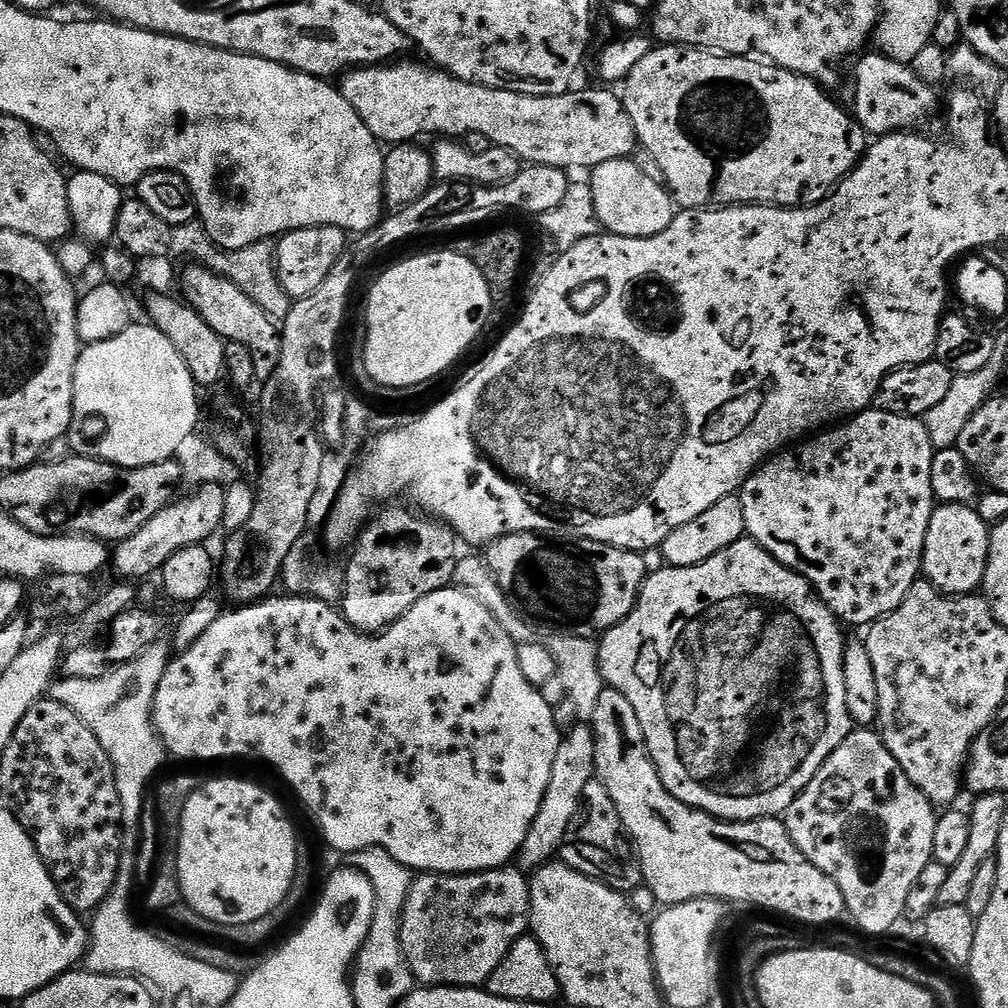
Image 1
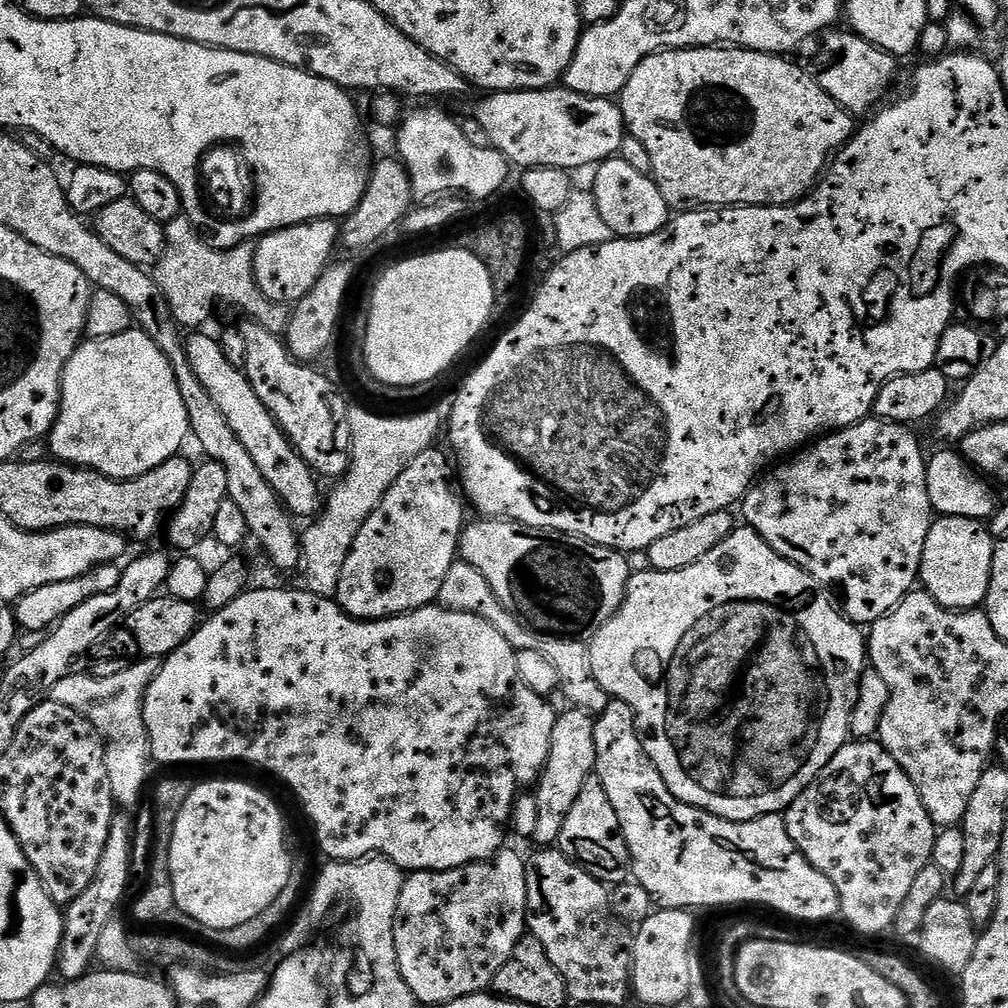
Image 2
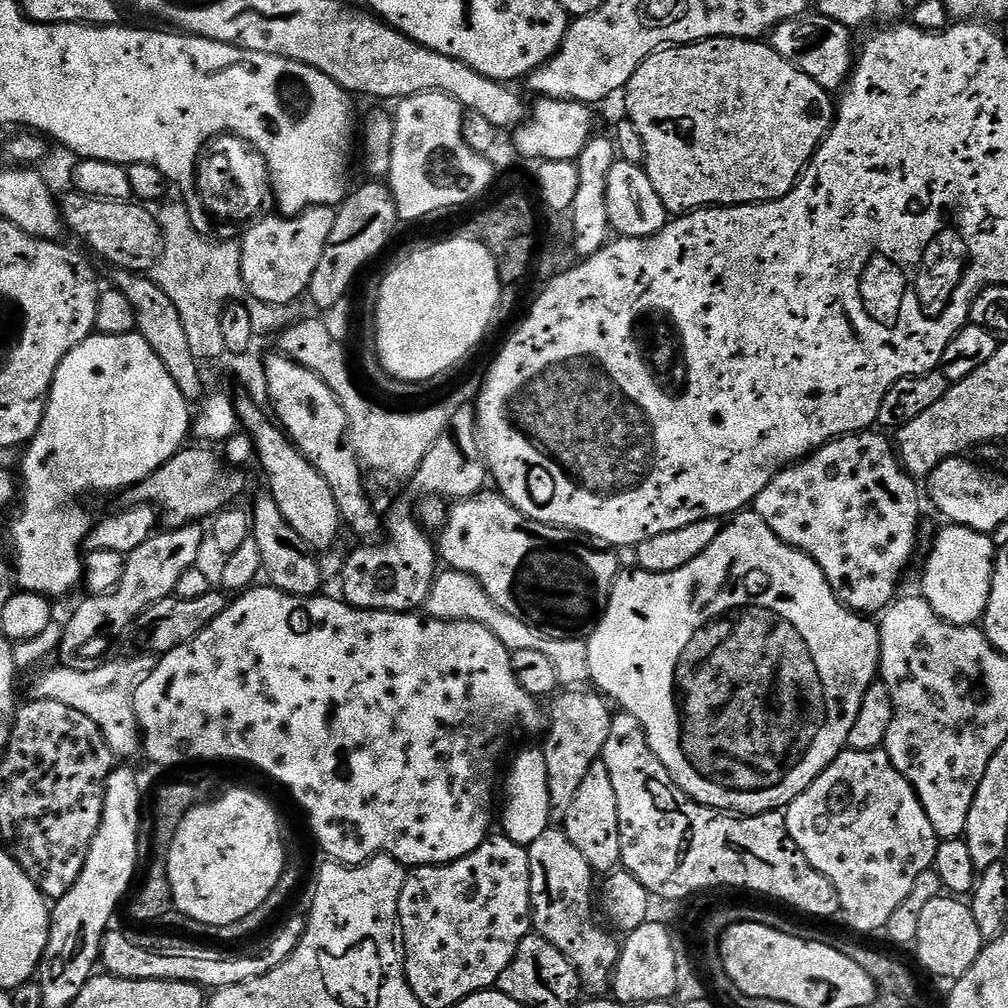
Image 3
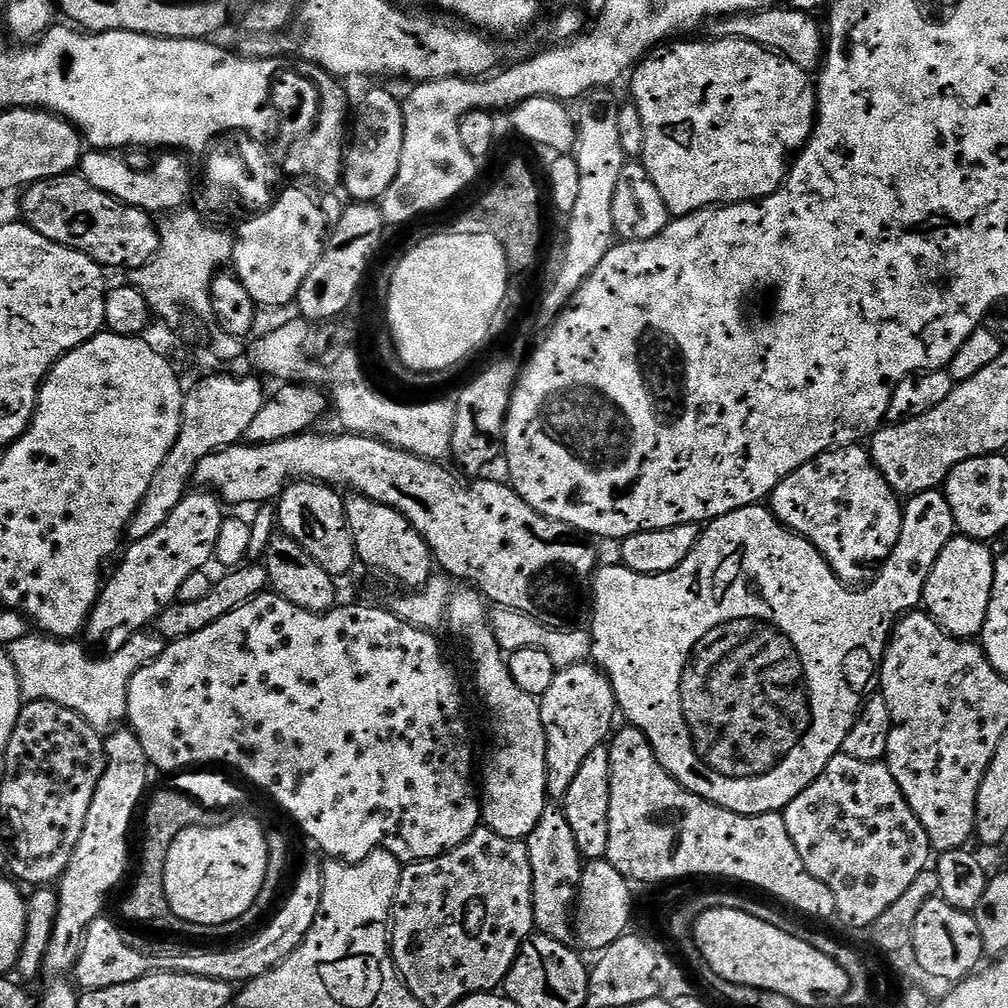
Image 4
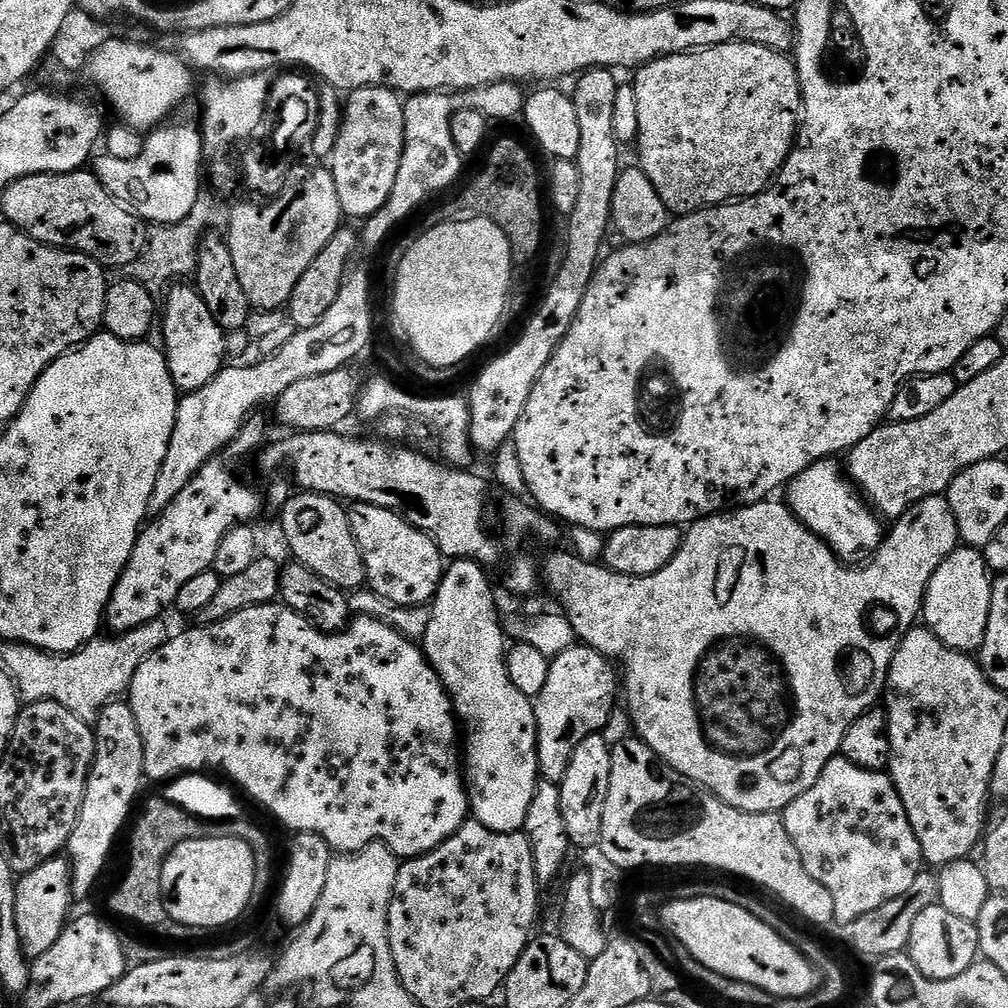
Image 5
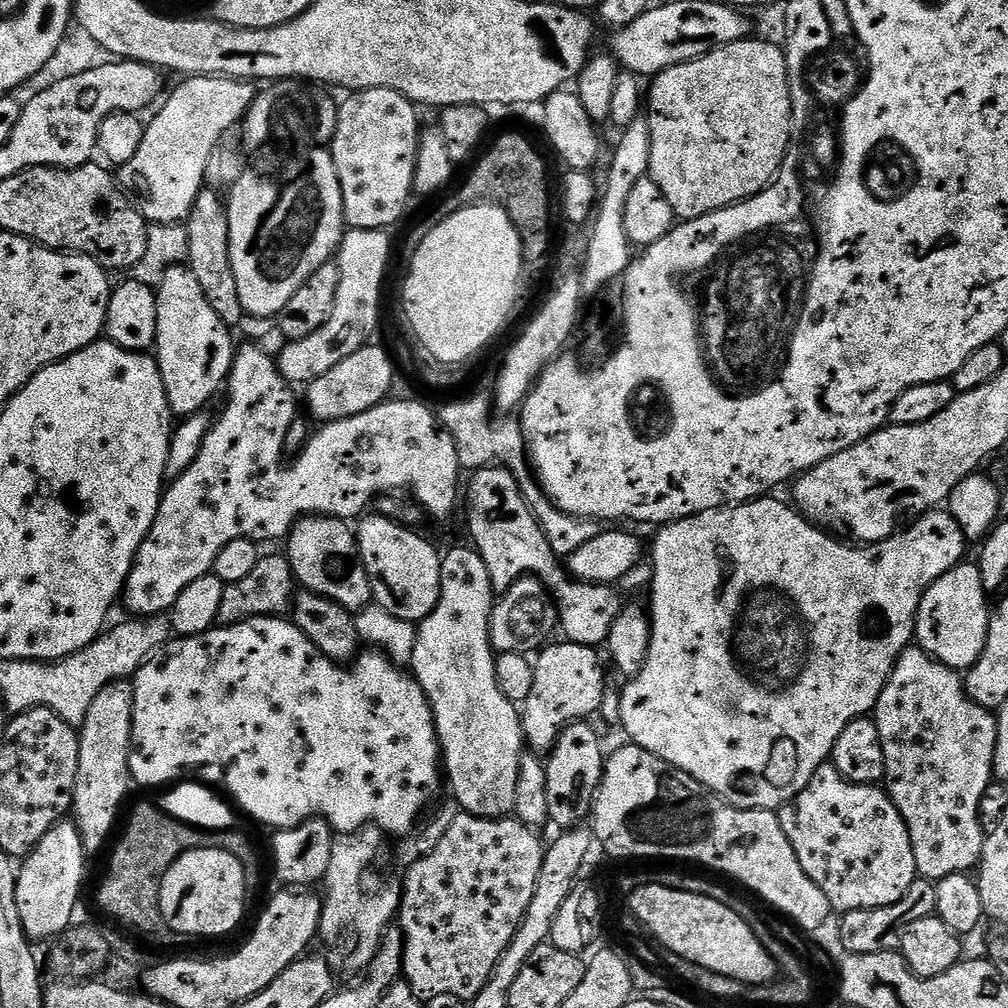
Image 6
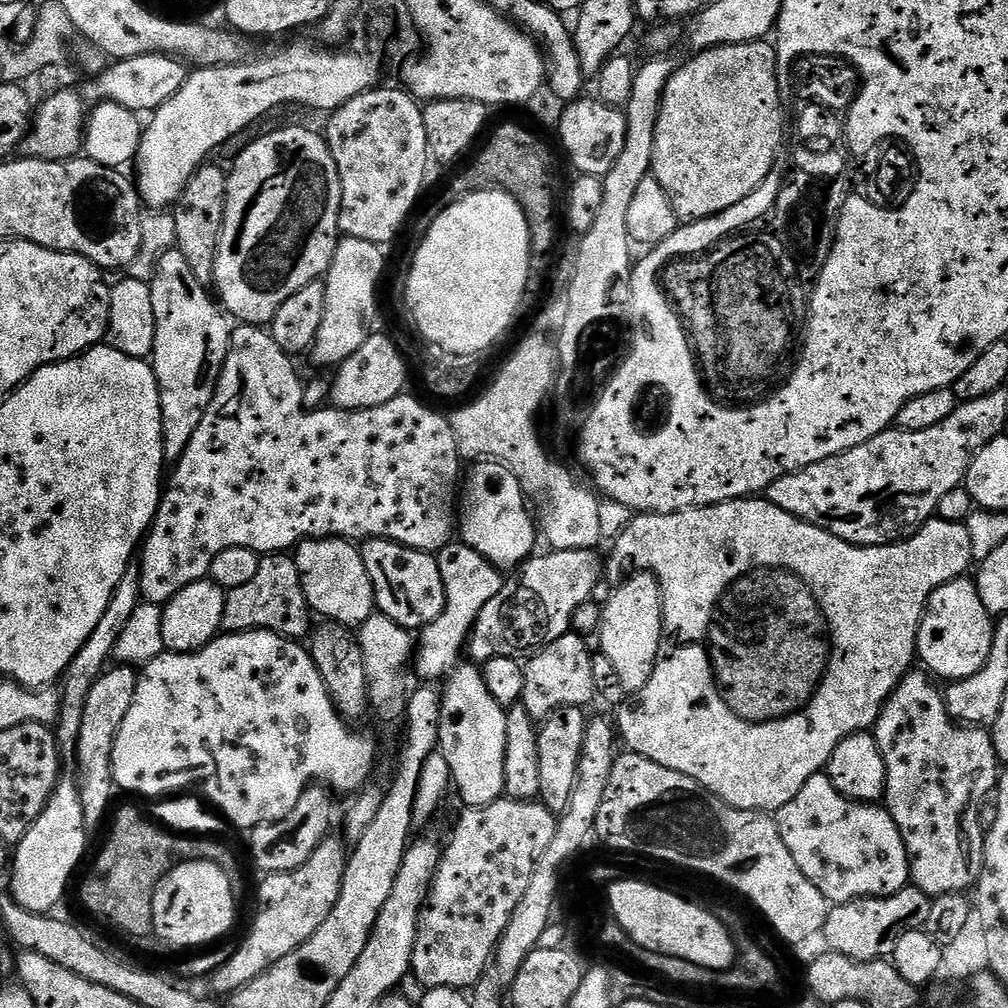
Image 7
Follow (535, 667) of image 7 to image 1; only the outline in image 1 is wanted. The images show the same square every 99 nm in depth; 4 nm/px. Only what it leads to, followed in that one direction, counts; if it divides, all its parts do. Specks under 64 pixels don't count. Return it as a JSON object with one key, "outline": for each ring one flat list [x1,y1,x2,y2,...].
{"outline":[[580,722,577,725,569,736,567,733,560,741,558,754,554,754,554,767,550,769,550,786,546,786,546,798,542,798,538,818,534,818,534,826,530,826,530,834,526,834,526,842,522,842,520,853,515,858,515,863,525,874,535,872,559,853,570,830,570,822,580,808,586,782,595,777,596,735,587,723]]}

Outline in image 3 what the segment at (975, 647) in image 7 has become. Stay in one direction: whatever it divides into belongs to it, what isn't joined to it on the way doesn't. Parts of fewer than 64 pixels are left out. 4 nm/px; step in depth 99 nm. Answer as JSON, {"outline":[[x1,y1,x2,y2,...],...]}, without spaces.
{"outline":[[960,524,944,526,932,546,932,553,924,564,924,600,946,622,975,625,983,621,984,611,992,589,992,575,996,565,997,545,991,535,975,532]]}

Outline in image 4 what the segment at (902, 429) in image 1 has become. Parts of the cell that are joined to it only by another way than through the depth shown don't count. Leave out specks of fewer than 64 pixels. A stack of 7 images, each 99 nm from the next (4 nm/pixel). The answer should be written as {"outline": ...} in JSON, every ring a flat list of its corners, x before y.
{"outline":[[854,443,829,448,791,472,770,497,770,507,775,516,793,532,805,536,824,555,837,576,852,586,871,580,880,565,891,558,904,525,901,497,872,463,871,451,860,447,864,446]]}

